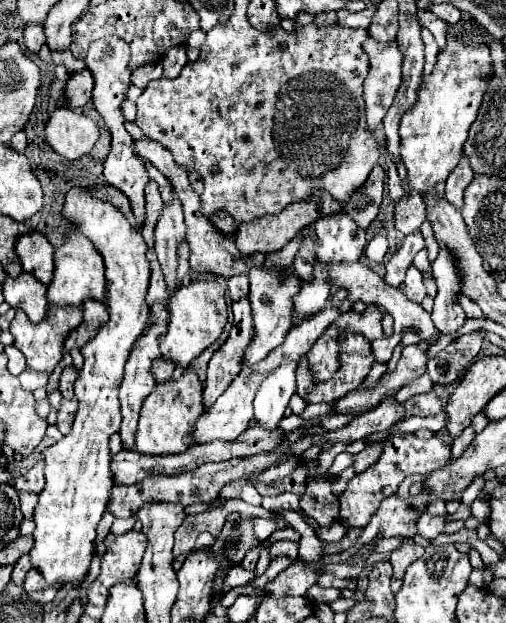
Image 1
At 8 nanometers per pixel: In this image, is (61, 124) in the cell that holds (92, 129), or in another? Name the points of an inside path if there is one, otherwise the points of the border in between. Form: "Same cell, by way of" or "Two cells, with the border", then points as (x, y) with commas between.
Same cell, by way of (77, 123)

